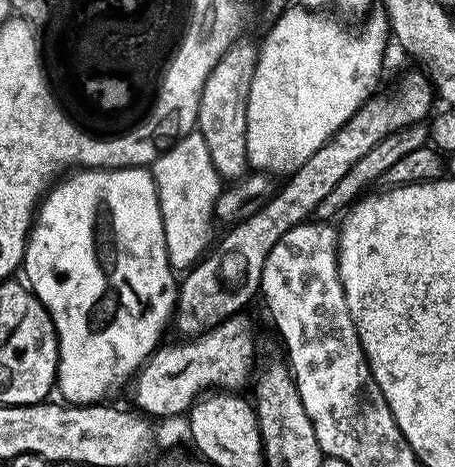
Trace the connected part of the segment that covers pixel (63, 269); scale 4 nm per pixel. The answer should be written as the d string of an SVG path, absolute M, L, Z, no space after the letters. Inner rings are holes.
M148 167L76 169L49 187L28 233L22 275L54 321L60 354L55 382L58 391L72 405L104 403L107 395L124 382L125 386L161 346L160 338L174 319L178 279L168 263L159 193L151 170Z

